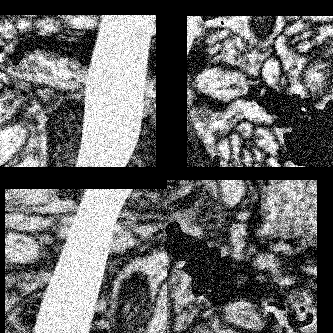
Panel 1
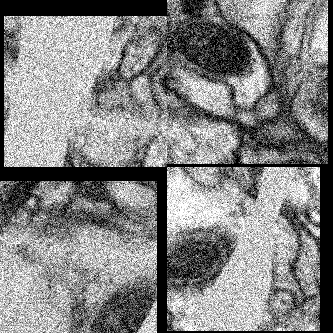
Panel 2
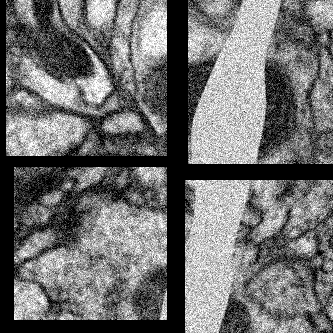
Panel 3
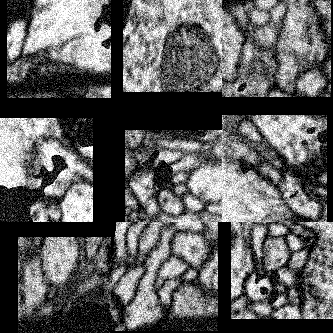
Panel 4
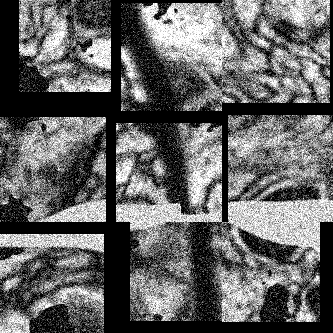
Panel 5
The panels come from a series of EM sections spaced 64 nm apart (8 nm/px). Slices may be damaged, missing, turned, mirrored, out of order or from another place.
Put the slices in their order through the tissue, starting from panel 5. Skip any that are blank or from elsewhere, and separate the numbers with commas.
5, 2, 3, 1, 4

